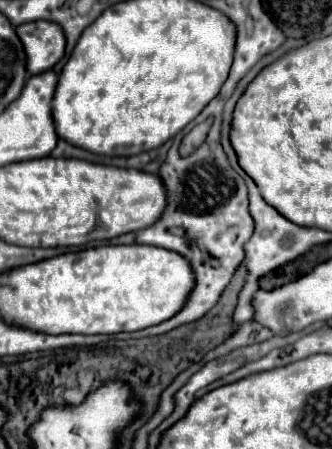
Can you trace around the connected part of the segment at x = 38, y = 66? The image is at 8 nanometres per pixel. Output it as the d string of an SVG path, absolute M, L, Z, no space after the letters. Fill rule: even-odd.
M34 21L16 27L26 51L26 71L30 75L44 73L52 69L64 55L64 33L56 23Z

